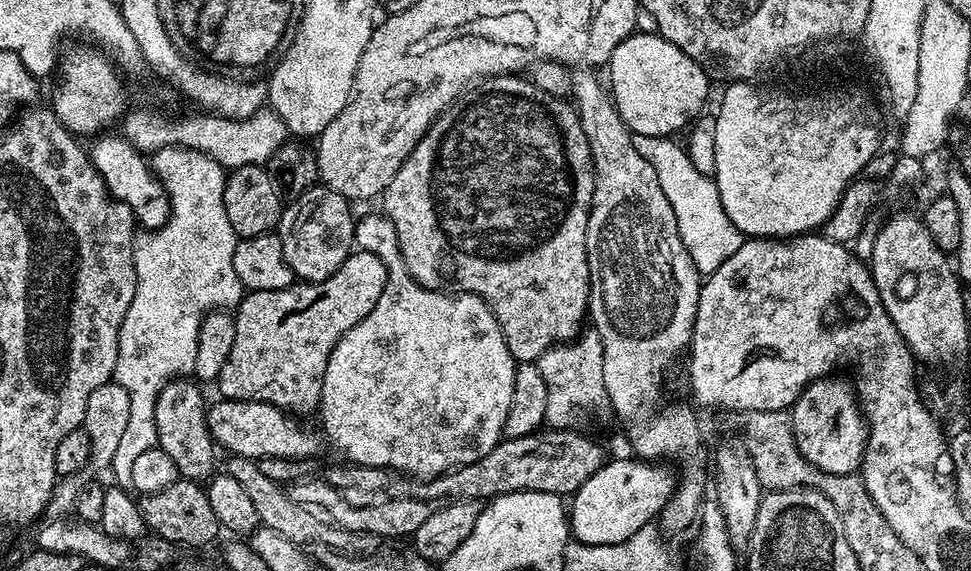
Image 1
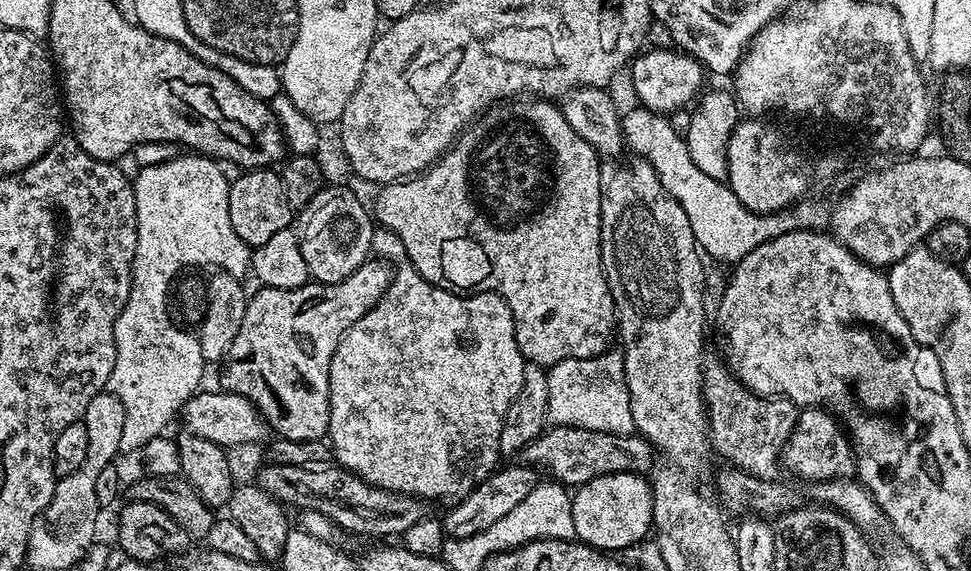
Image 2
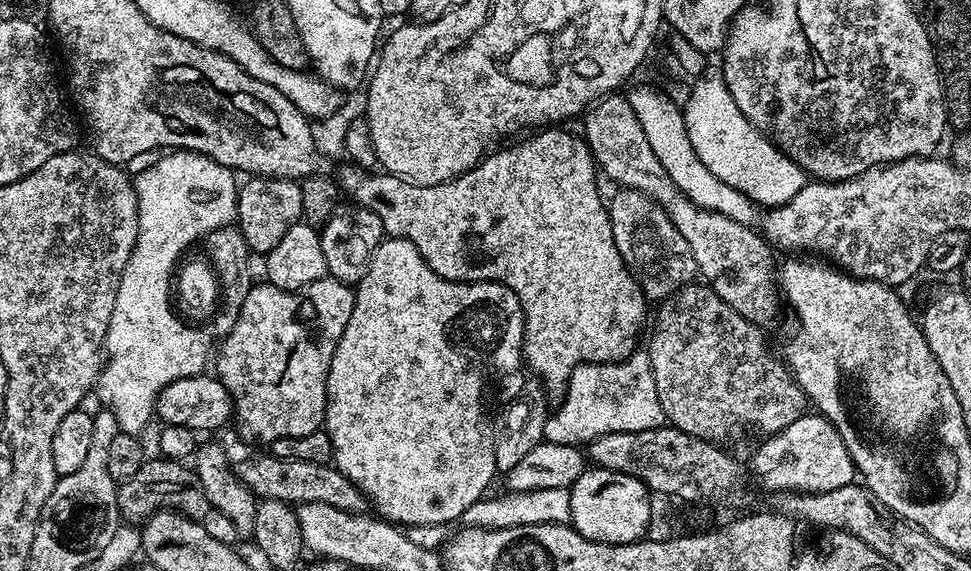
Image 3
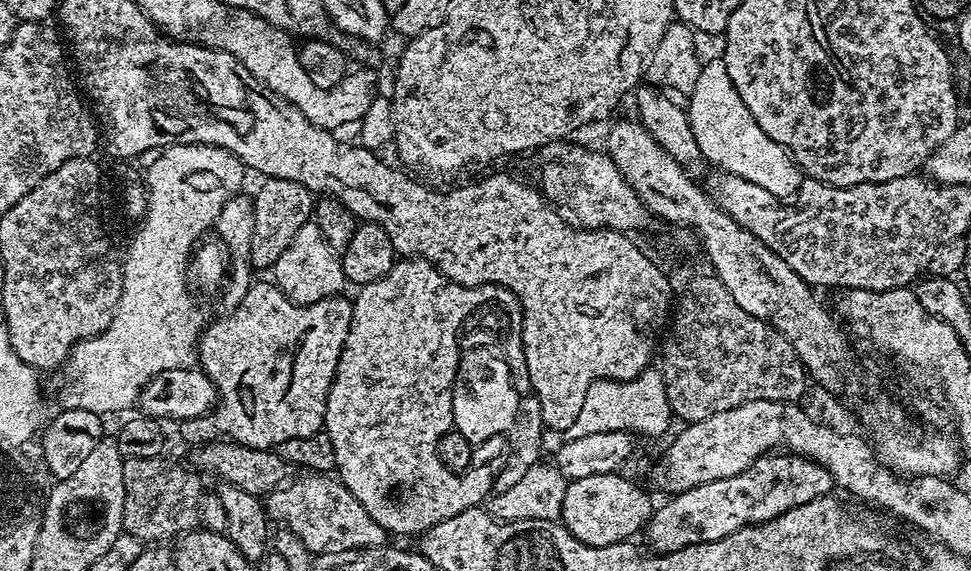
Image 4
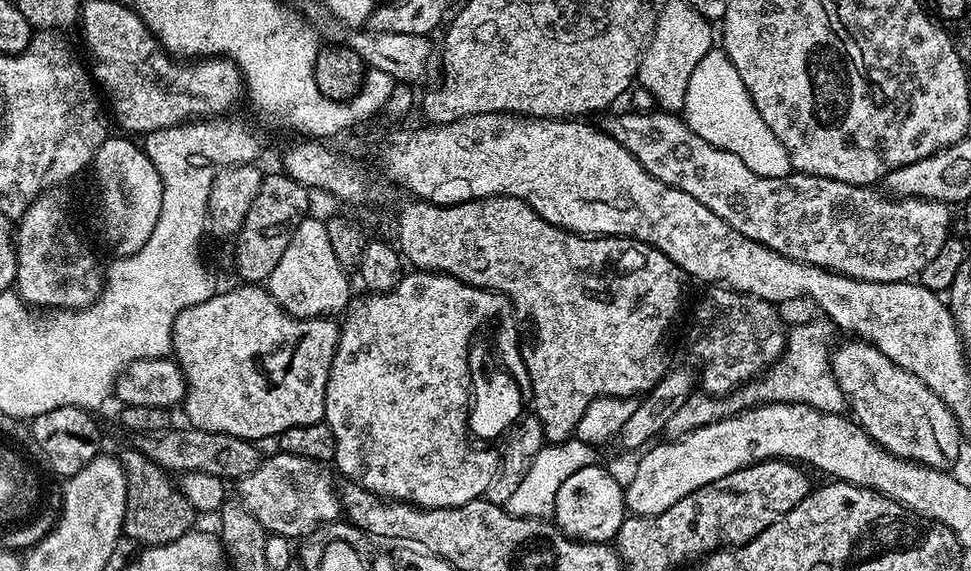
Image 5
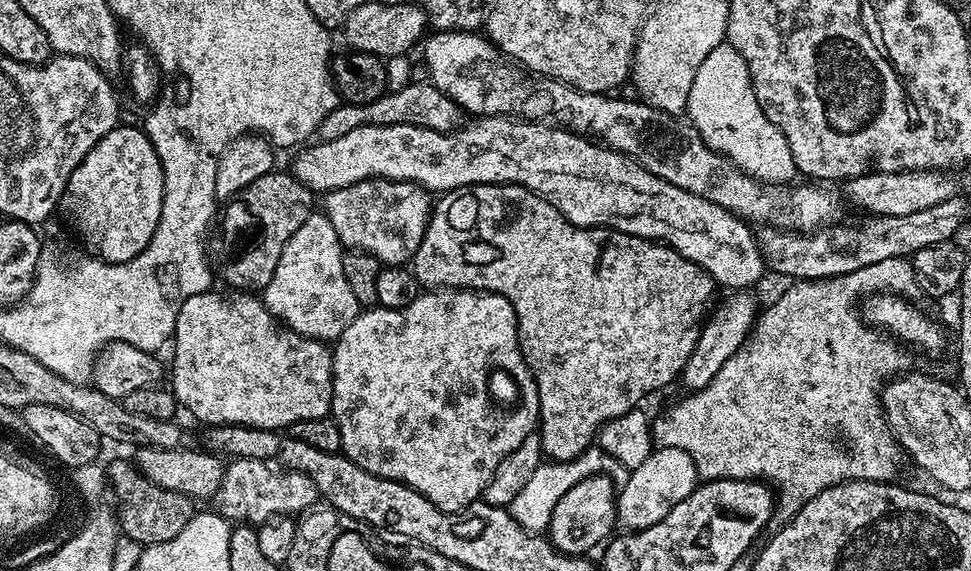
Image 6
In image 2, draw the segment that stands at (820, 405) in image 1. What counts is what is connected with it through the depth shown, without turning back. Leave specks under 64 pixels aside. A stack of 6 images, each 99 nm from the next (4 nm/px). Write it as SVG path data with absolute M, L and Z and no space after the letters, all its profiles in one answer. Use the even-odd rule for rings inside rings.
M808 406L797 415L796 425L790 438L784 443L782 464L804 480L843 480L856 472L854 449L845 429L831 412L819 407Z

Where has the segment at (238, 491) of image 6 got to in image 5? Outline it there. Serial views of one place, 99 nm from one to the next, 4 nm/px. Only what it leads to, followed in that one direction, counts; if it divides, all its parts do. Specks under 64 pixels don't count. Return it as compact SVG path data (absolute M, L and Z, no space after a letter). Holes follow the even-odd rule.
M277 451L276 456L265 455L260 465L238 481L238 498L262 522L265 532L274 536L307 538L320 524L341 519L342 505L337 485L334 486L325 465L310 458Z

